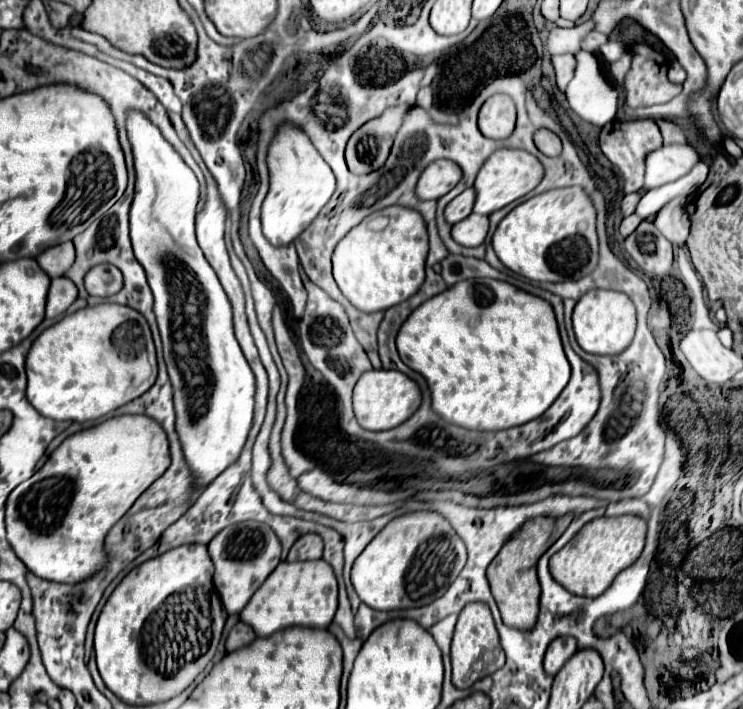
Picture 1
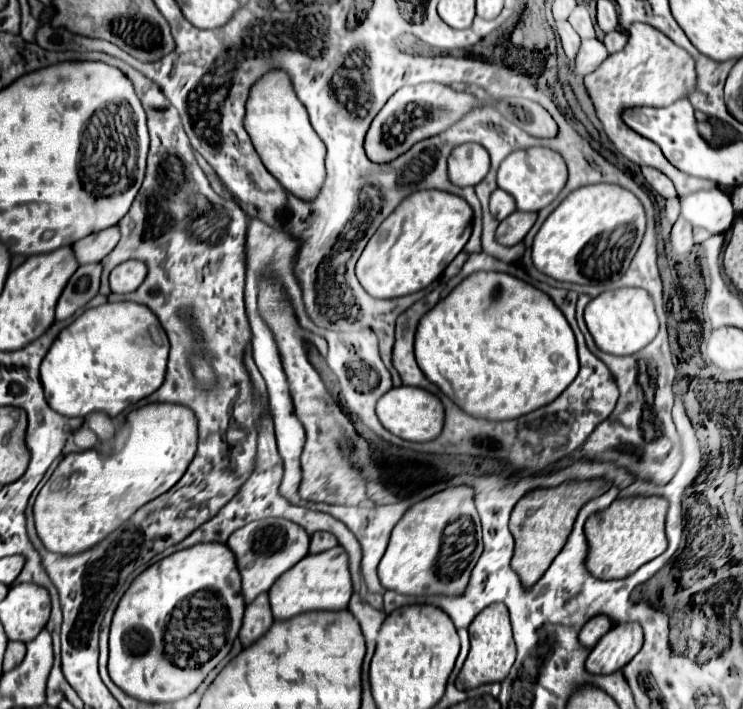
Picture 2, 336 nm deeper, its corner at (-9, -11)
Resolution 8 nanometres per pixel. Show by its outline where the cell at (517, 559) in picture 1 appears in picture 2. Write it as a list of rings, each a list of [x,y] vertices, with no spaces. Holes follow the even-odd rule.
[[[604,477],[584,479],[584,481],[570,479],[570,483],[560,483],[558,487],[534,489],[516,503],[516,507],[510,515],[510,533],[516,539],[512,567],[520,575],[524,587],[532,587],[550,567],[554,557],[562,551],[580,507],[584,503],[588,503],[590,499],[606,493],[610,487],[612,487],[612,483]]]

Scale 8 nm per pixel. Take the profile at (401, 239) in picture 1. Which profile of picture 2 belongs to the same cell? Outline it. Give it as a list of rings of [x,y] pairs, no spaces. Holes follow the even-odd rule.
[[[426,189],[408,195],[378,227],[356,263],[362,287],[378,299],[394,299],[428,287],[464,249],[472,235],[472,207],[458,195]]]

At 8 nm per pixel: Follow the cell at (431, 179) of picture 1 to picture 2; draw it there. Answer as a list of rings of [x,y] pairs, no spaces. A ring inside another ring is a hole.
[[[478,143],[458,145],[448,159],[448,175],[454,185],[478,185],[490,169],[488,151]]]

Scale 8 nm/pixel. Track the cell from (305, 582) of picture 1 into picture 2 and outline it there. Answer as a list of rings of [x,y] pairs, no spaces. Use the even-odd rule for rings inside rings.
[[[342,545],[332,547],[316,555],[306,555],[302,563],[296,563],[274,587],[270,587],[270,605],[274,619],[290,619],[306,611],[340,611],[348,607],[352,595],[352,577],[348,569],[348,553]]]

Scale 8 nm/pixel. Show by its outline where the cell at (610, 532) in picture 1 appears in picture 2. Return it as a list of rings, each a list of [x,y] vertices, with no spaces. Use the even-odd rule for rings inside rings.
[[[626,497],[616,499],[604,511],[598,511],[586,519],[584,533],[590,545],[588,571],[598,579],[624,579],[634,573],[644,563],[662,555],[668,547],[664,535],[664,519],[668,511],[668,501],[664,497]]]

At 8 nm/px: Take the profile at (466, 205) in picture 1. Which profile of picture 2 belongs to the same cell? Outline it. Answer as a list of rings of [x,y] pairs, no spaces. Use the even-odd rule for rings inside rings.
[[[496,189],[496,191],[492,193],[492,197],[490,197],[490,213],[492,213],[498,221],[506,219],[514,209],[516,209],[516,201],[514,201],[514,197],[512,197],[510,193],[506,193],[506,191],[502,191],[502,189]]]

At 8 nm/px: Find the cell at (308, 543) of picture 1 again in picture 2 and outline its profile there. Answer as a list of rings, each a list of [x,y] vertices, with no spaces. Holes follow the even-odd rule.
[[[318,531],[312,535],[312,541],[310,541],[310,553],[322,553],[326,549],[332,549],[334,545],[338,545],[336,537],[326,533],[326,531]]]

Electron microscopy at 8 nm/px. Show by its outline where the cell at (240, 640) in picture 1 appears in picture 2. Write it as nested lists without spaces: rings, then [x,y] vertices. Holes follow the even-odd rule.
[[[268,593],[258,595],[258,599],[254,599],[254,603],[250,603],[246,607],[244,623],[242,623],[238,639],[242,641],[244,647],[252,645],[256,639],[260,639],[270,629],[272,621],[274,621],[274,617],[272,617],[272,611],[270,611]]]

